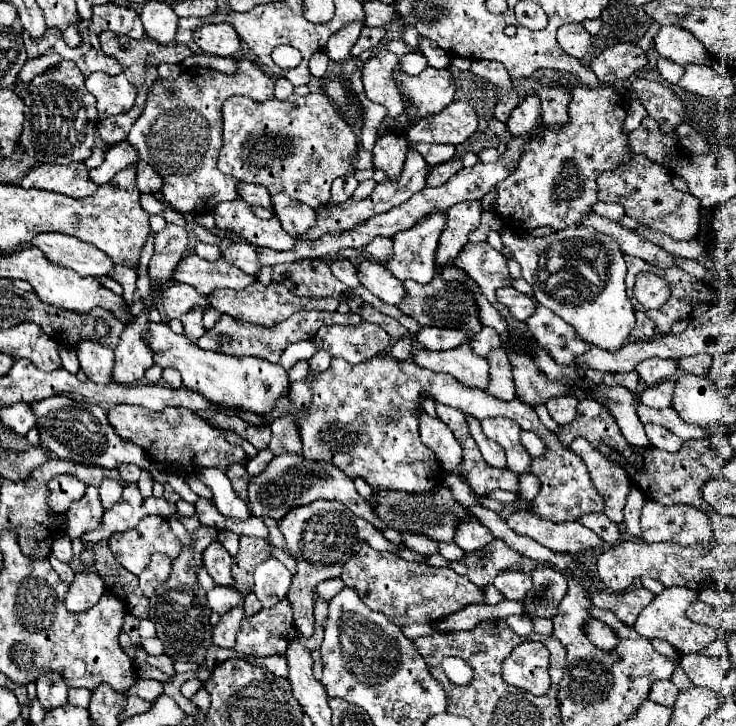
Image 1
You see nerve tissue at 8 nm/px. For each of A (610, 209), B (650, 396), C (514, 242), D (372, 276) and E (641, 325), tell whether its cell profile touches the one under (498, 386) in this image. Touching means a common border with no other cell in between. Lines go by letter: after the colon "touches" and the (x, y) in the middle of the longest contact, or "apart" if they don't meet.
A: apart
B: apart
C: apart
D: apart
E: apart

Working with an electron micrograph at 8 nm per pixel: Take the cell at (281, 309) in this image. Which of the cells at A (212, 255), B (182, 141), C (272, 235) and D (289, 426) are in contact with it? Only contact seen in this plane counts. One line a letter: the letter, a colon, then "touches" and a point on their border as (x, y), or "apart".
A: apart
B: apart
C: apart
D: apart

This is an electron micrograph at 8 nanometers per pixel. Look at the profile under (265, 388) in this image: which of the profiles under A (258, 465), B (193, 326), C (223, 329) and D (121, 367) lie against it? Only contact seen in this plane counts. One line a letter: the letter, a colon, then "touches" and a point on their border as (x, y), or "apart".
A: apart
B: touches (188, 339)
C: touches (236, 356)
D: touches (148, 343)

